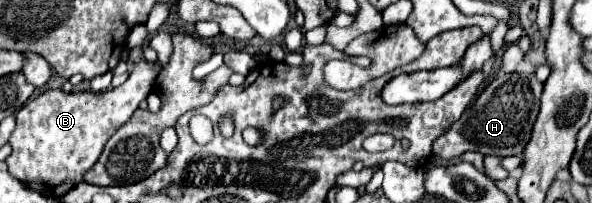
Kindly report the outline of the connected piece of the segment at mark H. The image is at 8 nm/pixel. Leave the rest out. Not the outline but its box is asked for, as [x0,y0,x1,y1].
[432,73,542,159]

